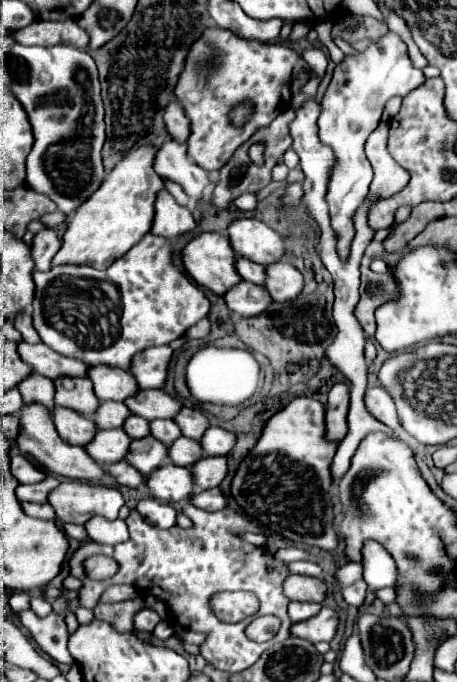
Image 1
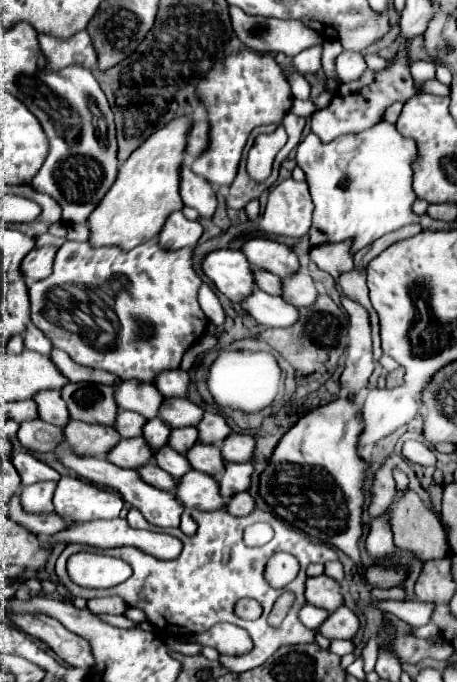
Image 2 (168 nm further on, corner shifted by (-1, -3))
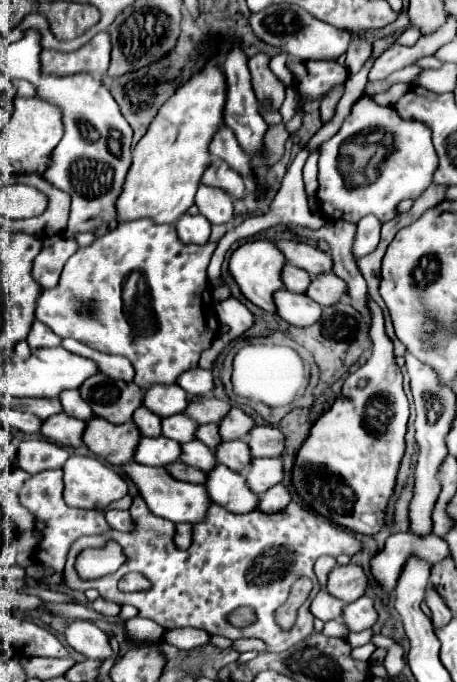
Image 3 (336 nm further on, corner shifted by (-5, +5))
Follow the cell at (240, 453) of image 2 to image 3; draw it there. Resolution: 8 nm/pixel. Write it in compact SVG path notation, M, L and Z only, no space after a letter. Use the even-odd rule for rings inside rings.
M256 425L248 433L246 443L252 457L278 457L284 449L284 435L272 425Z

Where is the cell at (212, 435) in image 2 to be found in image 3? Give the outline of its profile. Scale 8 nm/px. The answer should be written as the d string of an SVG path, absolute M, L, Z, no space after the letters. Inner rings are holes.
M232 407L232 409L228 411L228 415L218 423L222 441L228 441L228 439L244 439L252 427L254 427L252 417L248 417L248 415L246 415L242 409L238 409L238 407Z

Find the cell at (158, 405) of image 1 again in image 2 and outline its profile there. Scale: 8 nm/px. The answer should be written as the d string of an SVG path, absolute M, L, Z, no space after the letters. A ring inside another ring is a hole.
M168 399L164 401L162 409L160 409L160 417L162 421L166 421L172 429L178 427L190 427L190 425L198 425L204 417L204 409L200 405L194 405L188 399Z

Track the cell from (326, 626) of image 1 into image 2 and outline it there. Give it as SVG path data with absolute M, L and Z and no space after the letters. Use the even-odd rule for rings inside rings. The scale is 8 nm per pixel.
M340 607L324 621L320 633L328 639L352 639L358 627L360 627L358 615L348 607Z

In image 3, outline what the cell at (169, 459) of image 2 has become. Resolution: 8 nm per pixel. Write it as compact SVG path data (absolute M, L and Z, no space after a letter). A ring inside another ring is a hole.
M196 439L184 443L180 449L182 449L180 461L186 463L186 465L192 465L192 467L196 467L196 469L202 469L204 473L210 471L210 469L216 465L216 457L214 457L212 449L206 447L204 443L196 441Z

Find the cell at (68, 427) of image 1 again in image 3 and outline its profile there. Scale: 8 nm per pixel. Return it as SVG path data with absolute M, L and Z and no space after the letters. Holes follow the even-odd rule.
M92 417L86 421L84 445L110 465L124 465L132 461L136 443L140 441L140 431L132 421L114 425L102 417Z

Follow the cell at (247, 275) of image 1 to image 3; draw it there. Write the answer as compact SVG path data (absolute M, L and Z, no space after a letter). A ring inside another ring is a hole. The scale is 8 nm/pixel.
M284 265L280 279L284 281L284 289L292 293L304 293L310 285L310 275L304 269L298 269L294 265Z

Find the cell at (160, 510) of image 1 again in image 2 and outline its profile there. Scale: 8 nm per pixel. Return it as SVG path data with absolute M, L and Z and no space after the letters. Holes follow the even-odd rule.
M64 447L56 449L56 455L66 467L74 469L78 473L78 477L82 477L86 481L92 481L96 485L116 489L122 495L124 501L128 501L132 507L136 507L146 517L148 523L152 523L156 527L178 527L180 525L180 515L184 513L184 505L178 501L178 497L174 493L170 493L170 491L162 491L162 489L156 489L156 487L148 485L146 481L142 481L142 477L138 475L136 469L116 467L108 459L100 459L100 457L78 457L78 455L70 453Z

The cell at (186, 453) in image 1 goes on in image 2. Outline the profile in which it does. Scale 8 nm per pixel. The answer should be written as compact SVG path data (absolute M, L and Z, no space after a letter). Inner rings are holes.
M196 443L188 453L188 461L192 463L194 469L208 473L208 475L220 475L224 471L224 459L222 453L216 445L202 445Z

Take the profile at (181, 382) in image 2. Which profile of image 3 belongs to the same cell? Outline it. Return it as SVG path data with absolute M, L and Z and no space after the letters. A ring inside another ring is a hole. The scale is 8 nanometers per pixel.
M188 369L188 373L182 373L176 383L188 393L188 395L212 395L214 389L214 377L212 371L206 369Z

